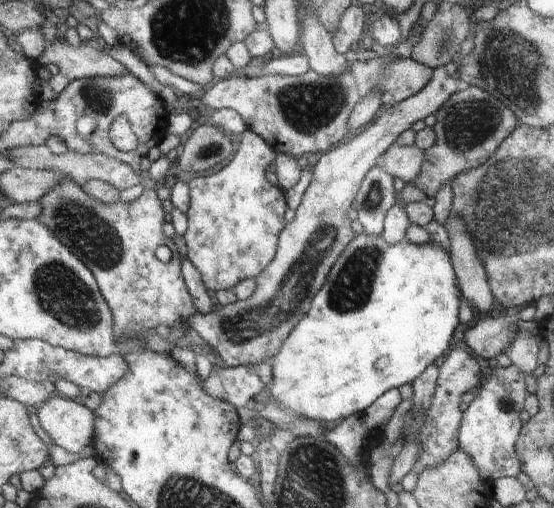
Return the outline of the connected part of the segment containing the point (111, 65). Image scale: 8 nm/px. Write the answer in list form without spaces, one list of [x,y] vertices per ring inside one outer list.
[[[60,38],[46,43],[38,57],[39,66],[57,65],[59,72],[51,76],[48,84],[57,97],[72,81],[91,78],[110,78],[126,74],[123,64],[107,53],[81,43],[71,46]]]

